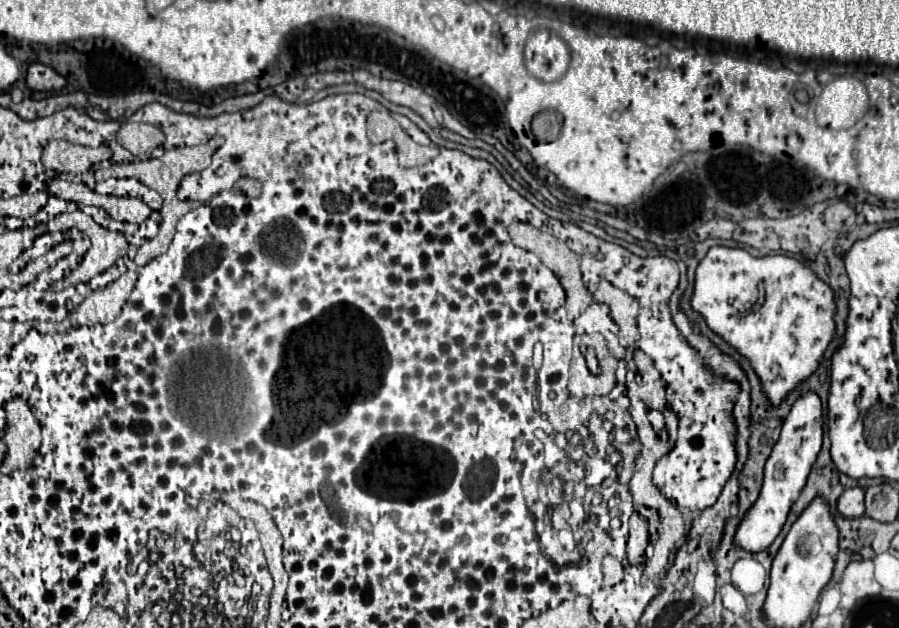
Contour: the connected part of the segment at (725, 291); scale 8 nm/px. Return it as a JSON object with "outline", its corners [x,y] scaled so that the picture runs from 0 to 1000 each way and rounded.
{"outline":[[[791,393],[784,412],[775,422],[769,489],[782,502],[793,530],[804,537],[818,559],[824,562],[824,568],[833,572],[858,648],[867,648],[891,607],[909,591],[922,546],[929,537],[931,486],[924,457],[898,422],[875,406],[838,409],[824,393]]]}

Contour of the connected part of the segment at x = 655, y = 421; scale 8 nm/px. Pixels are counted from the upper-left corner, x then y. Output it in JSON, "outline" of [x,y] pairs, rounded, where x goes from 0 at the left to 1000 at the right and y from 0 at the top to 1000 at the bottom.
{"outline":[[[725,653],[724,658],[724,678],[730,688],[731,694],[735,699],[742,699],[742,686],[737,659],[732,653]]]}

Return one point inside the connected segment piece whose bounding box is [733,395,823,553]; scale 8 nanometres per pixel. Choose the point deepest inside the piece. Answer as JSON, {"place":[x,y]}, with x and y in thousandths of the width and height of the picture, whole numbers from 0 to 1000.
{"place":[874,752]}

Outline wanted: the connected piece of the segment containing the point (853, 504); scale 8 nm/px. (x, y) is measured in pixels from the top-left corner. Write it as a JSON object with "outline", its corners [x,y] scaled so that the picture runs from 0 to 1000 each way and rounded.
{"outline":[[[947,775],[947,779],[938,782],[938,788],[933,788],[933,795],[931,795],[931,814],[940,826],[960,823],[960,817],[962,817],[960,798],[962,798],[962,782],[958,775]]]}

